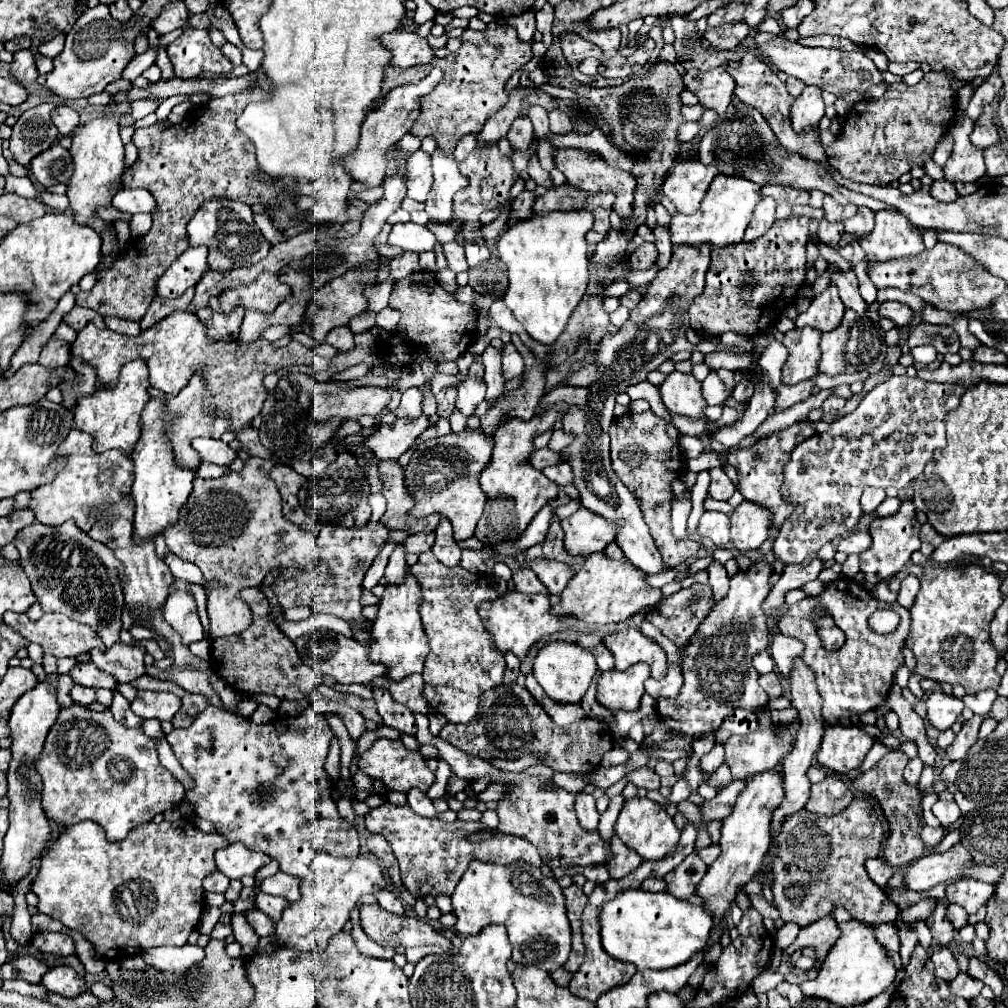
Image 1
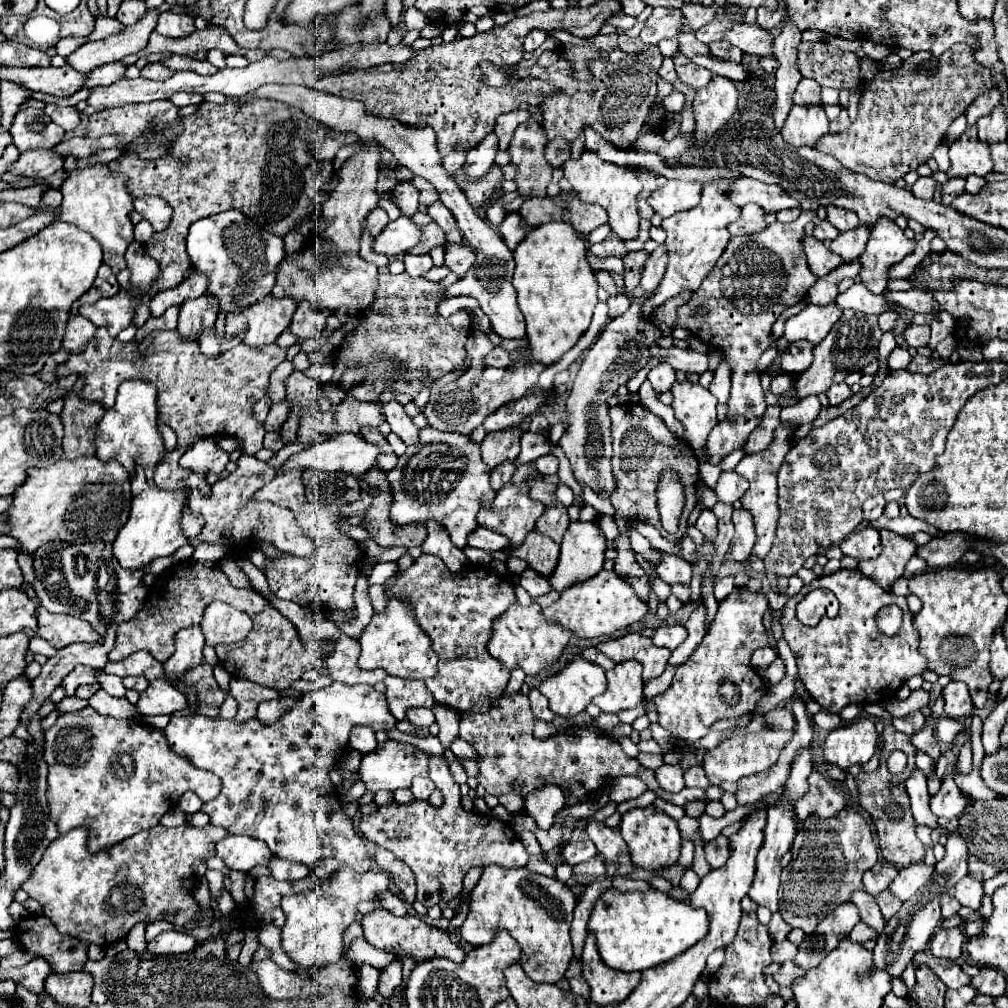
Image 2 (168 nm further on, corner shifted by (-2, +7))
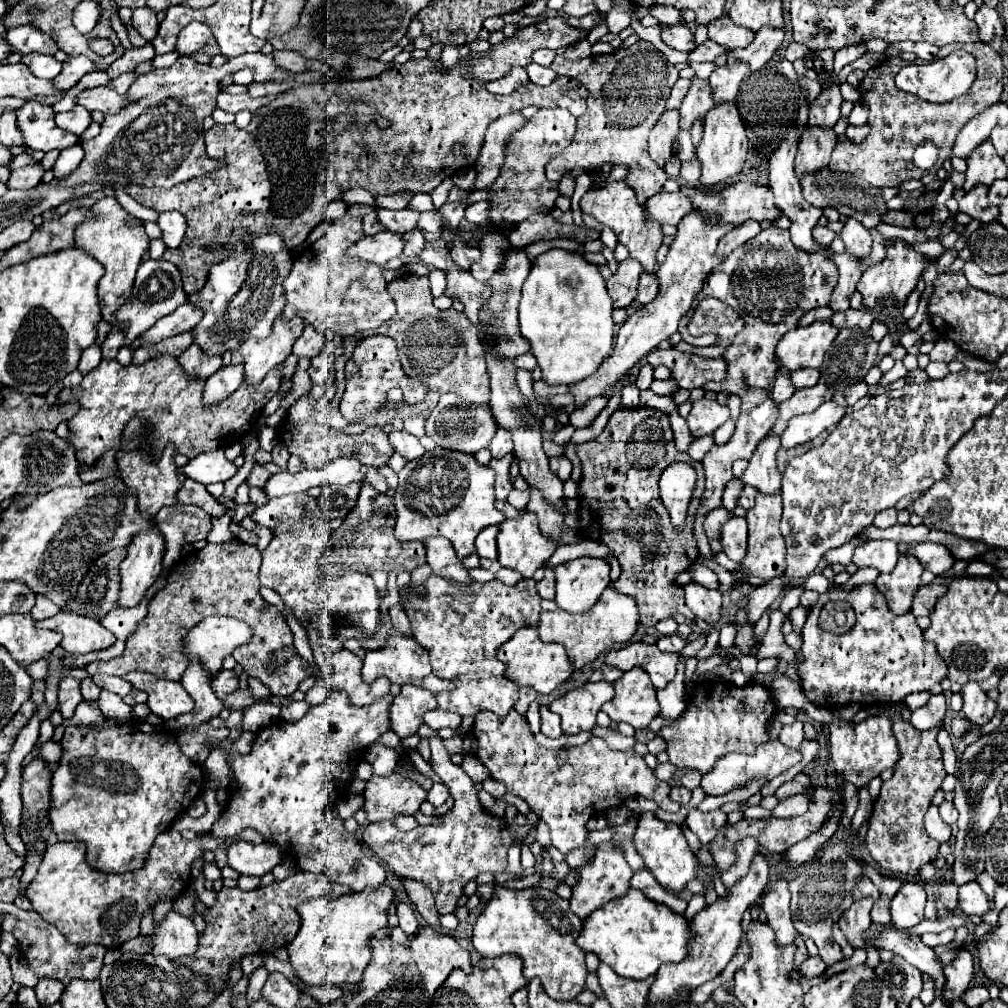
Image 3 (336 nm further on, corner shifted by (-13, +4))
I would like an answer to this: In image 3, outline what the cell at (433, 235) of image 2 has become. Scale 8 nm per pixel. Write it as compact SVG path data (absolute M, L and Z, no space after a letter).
M422 213L418 219L418 227L422 229L426 243L432 243L440 237L440 217L436 217L434 213Z

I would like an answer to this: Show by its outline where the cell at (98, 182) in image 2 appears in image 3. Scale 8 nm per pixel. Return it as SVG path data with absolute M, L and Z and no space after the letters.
M104 197L98 199L92 207L90 207L90 217L86 217L84 223L80 223L76 227L76 243L86 249L88 253L92 253L94 259L98 259L106 273L100 279L98 285L98 297L100 297L100 309L102 309L102 317L106 321L114 321L114 311L120 309L124 305L124 301L132 295L132 281L136 277L136 269L144 257L144 253L148 251L148 235L144 233L142 225L130 225L130 219L134 219L114 197Z

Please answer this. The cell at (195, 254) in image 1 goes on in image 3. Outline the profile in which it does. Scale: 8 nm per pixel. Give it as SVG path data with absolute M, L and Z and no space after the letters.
M186 301L184 305L180 305L174 313L162 317L160 321L156 321L144 335L142 339L148 341L148 343L158 343L166 337L174 337L182 331L188 331L188 329L194 329L200 319L204 317L204 311L198 307L198 305L192 305L190 301Z

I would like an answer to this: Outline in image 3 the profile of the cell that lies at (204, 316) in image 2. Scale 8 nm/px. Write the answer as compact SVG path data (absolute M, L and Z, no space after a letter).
M192 343L178 357L178 361L190 377L202 377L202 379L210 377L212 373L216 373L222 367L222 357L208 357L208 353L200 351L200 345L196 343Z

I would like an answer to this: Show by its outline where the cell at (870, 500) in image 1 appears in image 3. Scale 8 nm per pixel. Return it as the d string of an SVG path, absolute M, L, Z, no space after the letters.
M892 507L892 509L880 511L880 513L874 517L874 525L876 525L878 529L886 529L886 527L896 525L896 509Z

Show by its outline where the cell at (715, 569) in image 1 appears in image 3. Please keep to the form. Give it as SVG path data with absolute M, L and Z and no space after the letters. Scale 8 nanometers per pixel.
M732 479L730 483L728 483L728 487L726 487L726 491L724 491L724 507L728 509L728 511L734 511L736 509L736 503L738 503L738 495L740 495L740 491L742 491L742 481L740 479Z

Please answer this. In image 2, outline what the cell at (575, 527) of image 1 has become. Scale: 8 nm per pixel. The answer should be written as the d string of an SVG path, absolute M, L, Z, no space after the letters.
M571 522L561 542L559 562L549 576L553 590L563 592L579 582L593 578L603 568L605 540L593 522Z

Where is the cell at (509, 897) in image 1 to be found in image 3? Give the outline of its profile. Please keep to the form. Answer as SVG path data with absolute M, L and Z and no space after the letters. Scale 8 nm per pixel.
M494 885L494 895L486 903L474 925L474 949L482 957L498 957L516 953L524 959L524 977L540 977L544 991L552 999L572 1001L584 991L586 963L584 951L574 943L582 931L582 921L568 909L568 899L558 897L554 891L536 889L508 889Z

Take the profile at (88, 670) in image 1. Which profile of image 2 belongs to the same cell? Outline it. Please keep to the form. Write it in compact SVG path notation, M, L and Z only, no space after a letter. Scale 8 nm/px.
M77 666L73 672L69 672L63 678L61 686L65 690L65 696L73 696L75 690L77 690L77 686L81 686L81 684L93 684L93 682L95 682L93 668L89 668L89 666Z

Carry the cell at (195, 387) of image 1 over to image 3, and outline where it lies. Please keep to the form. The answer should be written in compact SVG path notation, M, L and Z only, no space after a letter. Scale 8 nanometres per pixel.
M186 479L178 491L178 501L180 503L192 503L192 505L198 505L202 507L208 515L212 517L222 517L226 513L226 507L220 505L208 491L206 491L206 485L200 485L192 479Z

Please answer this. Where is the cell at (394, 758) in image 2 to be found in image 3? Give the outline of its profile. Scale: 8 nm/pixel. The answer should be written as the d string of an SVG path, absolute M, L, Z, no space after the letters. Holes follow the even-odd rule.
M402 755L396 771L388 777L372 777L364 789L364 809L368 811L368 821L384 821L392 819L396 813L412 815L418 811L422 801L426 801L426 789L420 789L416 781L402 775L402 771L416 771L410 755ZM394 811L394 813L392 813Z

